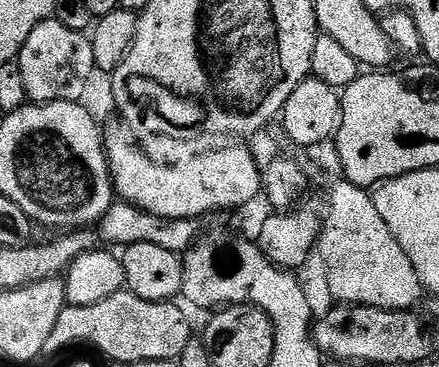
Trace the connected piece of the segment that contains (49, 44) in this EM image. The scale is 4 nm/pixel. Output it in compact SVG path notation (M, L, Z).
M53 18L40 21L36 30L28 34L28 42L24 42L24 46L18 51L16 62L20 66L20 74L24 74L26 99L35 104L81 101L90 79L96 76L89 35L86 32L68 30L64 22Z

